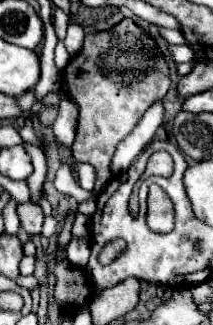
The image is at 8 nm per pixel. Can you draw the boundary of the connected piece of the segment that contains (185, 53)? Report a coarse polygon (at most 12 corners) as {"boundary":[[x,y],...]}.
{"boundary":[[173,45],[175,63],[195,59],[191,45]]}

